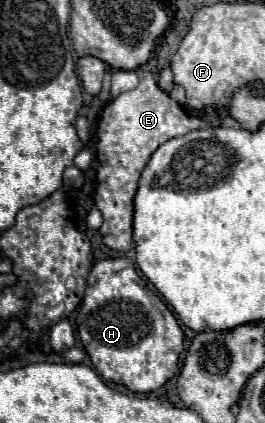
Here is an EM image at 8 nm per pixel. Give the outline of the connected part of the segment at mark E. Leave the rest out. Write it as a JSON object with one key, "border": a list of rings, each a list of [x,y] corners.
{"border":[[[152,72],[140,74],[140,84],[134,90],[122,92],[102,112],[98,122],[98,168],[96,168],[96,194],[94,206],[102,212],[102,242],[118,252],[134,248],[132,238],[132,216],[134,216],[134,194],[138,188],[140,172],[150,160],[152,152],[170,138],[184,136],[200,128],[200,118],[188,116],[182,106],[172,100],[164,90],[158,88]]]}

